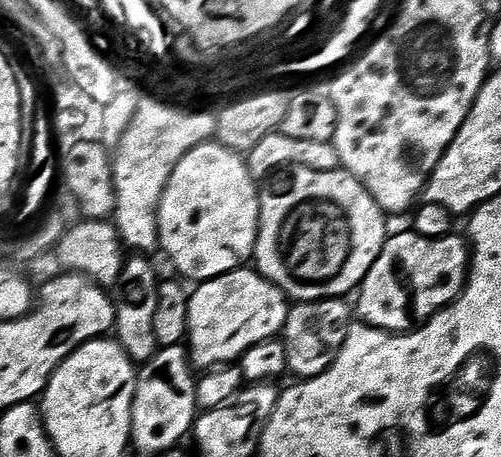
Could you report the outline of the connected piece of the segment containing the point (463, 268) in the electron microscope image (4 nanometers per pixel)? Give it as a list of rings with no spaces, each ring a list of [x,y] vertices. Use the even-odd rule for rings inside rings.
[[[408,230],[408,232],[400,232],[397,234],[389,235],[388,239],[384,241],[384,249],[378,254],[378,258],[374,262],[374,266],[370,266],[370,270],[366,274],[366,278],[360,284],[358,289],[358,297],[360,296],[360,301],[355,301],[354,308],[358,313],[359,319],[363,323],[368,324],[371,328],[380,328],[384,332],[410,332],[413,328],[421,325],[426,320],[431,320],[435,312],[440,312],[447,304],[453,304],[456,297],[464,291],[464,285],[468,279],[468,274],[470,271],[470,248],[466,243],[465,237],[463,235],[456,236],[457,234],[449,234],[447,236],[439,236],[438,238],[426,238],[425,236],[420,236],[414,230]]]

